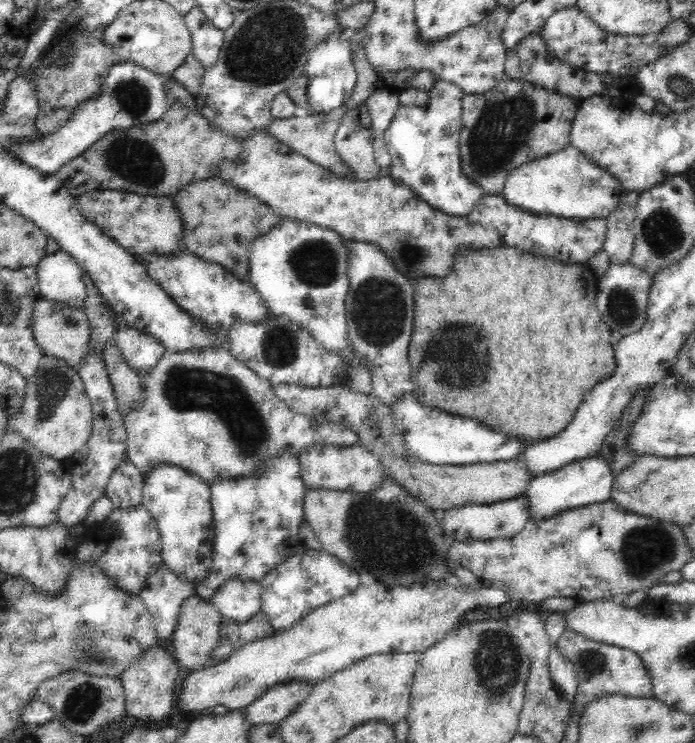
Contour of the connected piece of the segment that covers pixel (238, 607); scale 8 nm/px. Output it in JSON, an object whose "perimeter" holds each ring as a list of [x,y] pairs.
{"perimeter":[[[238,578],[226,580],[209,600],[224,619],[246,624],[261,610],[262,586],[250,580]]]}

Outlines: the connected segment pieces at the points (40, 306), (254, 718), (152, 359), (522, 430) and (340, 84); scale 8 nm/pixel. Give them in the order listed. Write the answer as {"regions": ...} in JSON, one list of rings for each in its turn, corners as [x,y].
{"regions":[[[[44,298],[38,299],[33,309],[31,331],[43,354],[58,357],[79,372],[79,366],[89,351],[91,338],[91,325],[84,310]]],[[[292,680],[268,688],[261,697],[244,708],[244,719],[253,725],[278,725],[310,696],[313,685],[307,680]]],[[[128,325],[118,329],[114,339],[124,362],[136,371],[154,368],[159,358],[167,352],[158,340]]],[[[504,245],[492,250],[488,247],[482,250],[474,250],[474,248],[470,250],[470,247],[464,247],[464,250],[456,252],[452,272],[446,278],[436,278],[436,276],[419,278],[413,289],[415,316],[409,342],[409,361],[412,365],[411,381],[414,383],[416,399],[426,407],[474,418],[502,434],[514,435],[522,443],[532,444],[556,436],[570,424],[576,409],[584,402],[592,388],[615,371],[615,353],[610,343],[611,330],[597,312],[598,283],[599,278],[587,263],[567,265],[555,259],[540,258],[530,252]]],[[[338,31],[312,50],[306,64],[305,76],[309,79],[306,95],[313,114],[328,114],[342,107],[353,95],[357,83],[357,73],[352,61],[354,46],[347,32]]]]}

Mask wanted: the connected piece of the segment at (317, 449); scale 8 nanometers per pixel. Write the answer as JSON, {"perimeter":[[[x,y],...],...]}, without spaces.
{"perimeter":[[[358,444],[349,447],[312,445],[299,454],[300,474],[305,489],[328,489],[351,493],[374,492],[384,481],[384,467],[368,449]]]}

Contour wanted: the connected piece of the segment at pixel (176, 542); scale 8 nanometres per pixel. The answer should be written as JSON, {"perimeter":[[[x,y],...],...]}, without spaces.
{"perimeter":[[[156,463],[145,473],[141,503],[158,525],[162,540],[162,559],[168,569],[191,582],[206,580],[215,536],[208,483],[182,467]]]}

